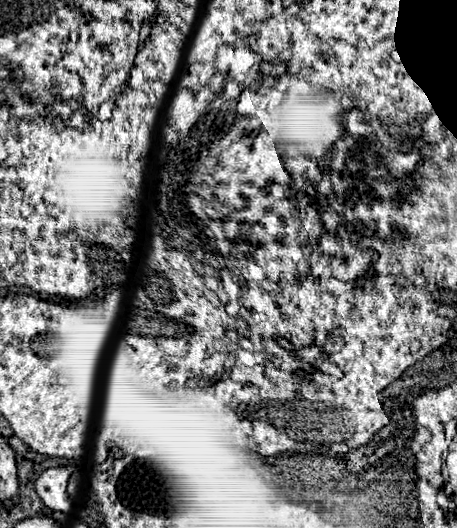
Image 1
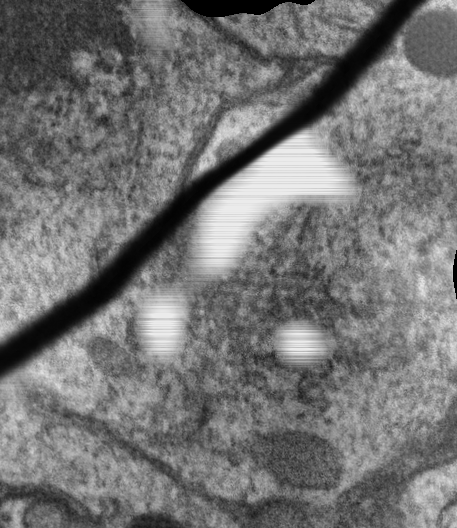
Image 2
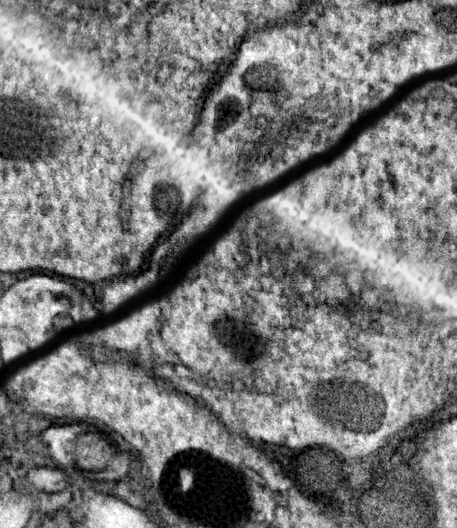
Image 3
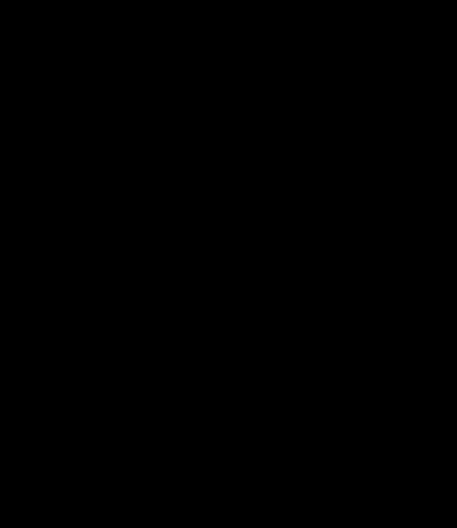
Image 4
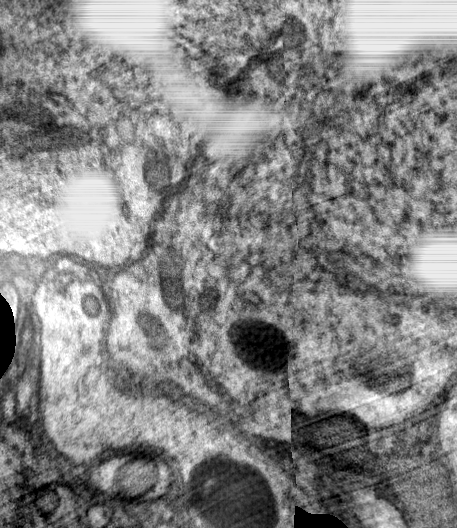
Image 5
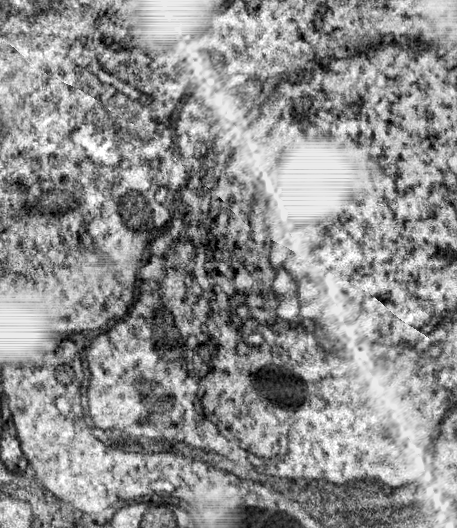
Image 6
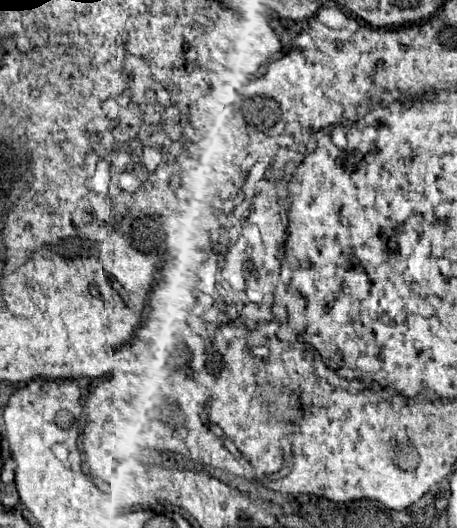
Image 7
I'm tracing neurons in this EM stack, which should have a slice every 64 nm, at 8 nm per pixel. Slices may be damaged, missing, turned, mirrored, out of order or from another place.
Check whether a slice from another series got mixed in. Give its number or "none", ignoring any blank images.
none

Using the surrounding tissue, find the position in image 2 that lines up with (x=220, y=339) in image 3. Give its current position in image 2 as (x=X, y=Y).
(x=175, y=402)

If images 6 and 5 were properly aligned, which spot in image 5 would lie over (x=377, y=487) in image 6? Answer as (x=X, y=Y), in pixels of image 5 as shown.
(x=354, y=428)

